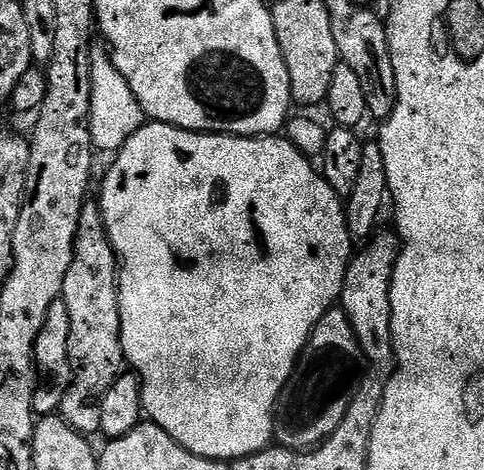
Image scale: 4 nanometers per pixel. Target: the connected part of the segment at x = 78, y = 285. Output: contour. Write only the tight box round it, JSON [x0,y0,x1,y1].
[59,204,127,436]

